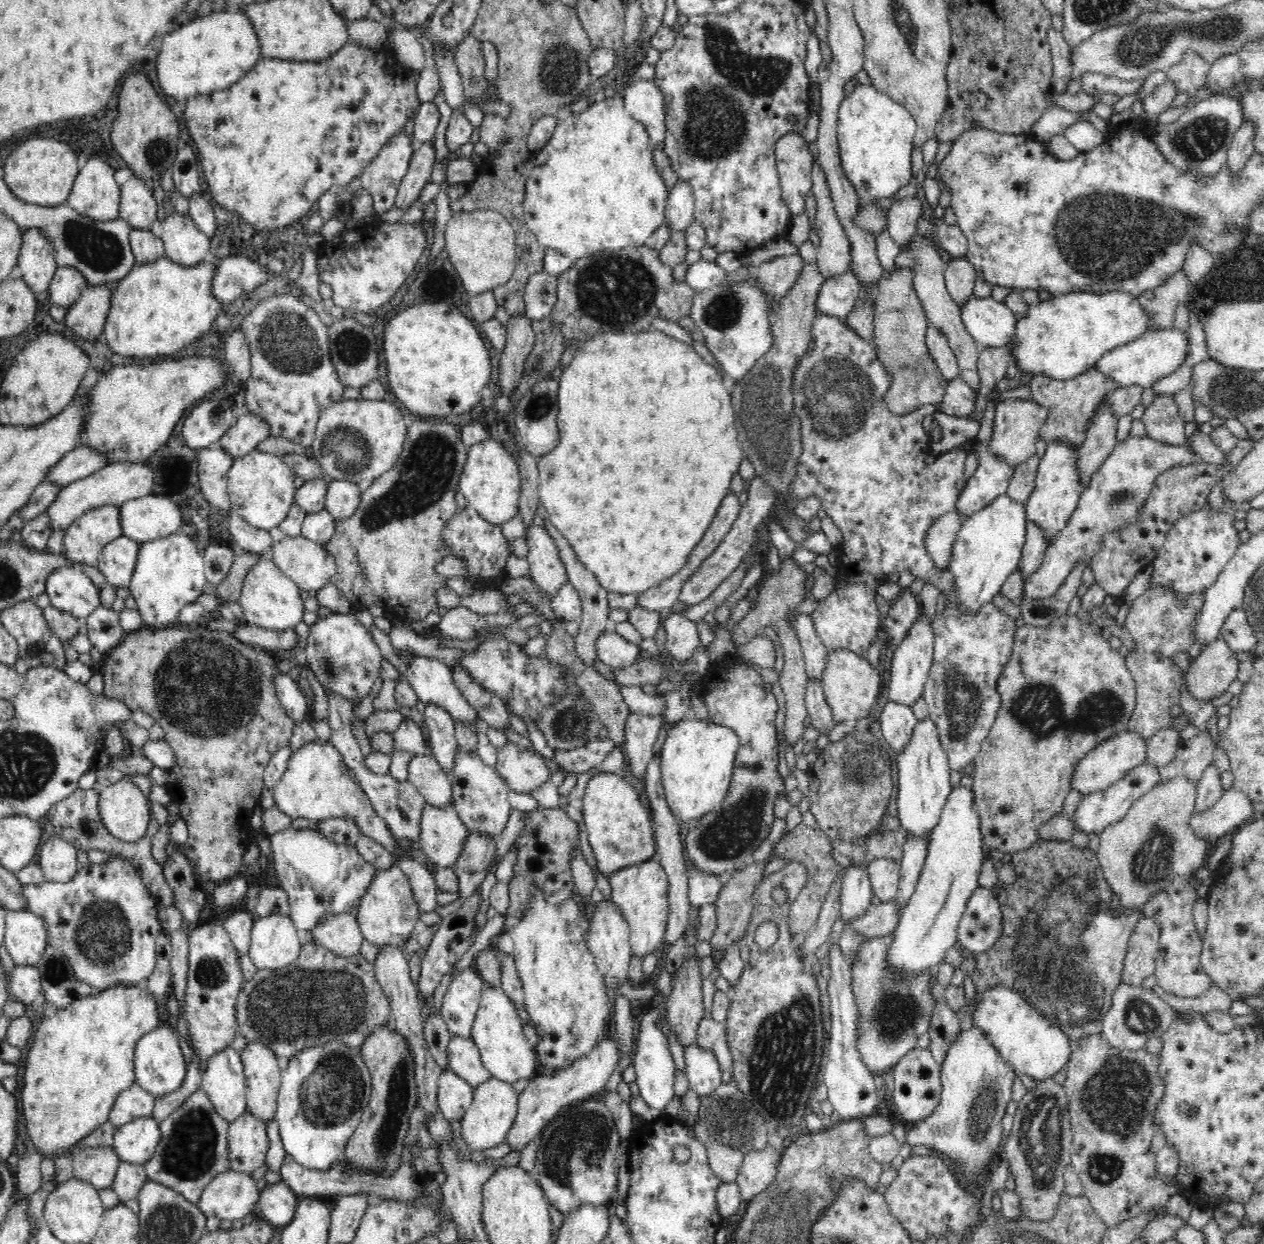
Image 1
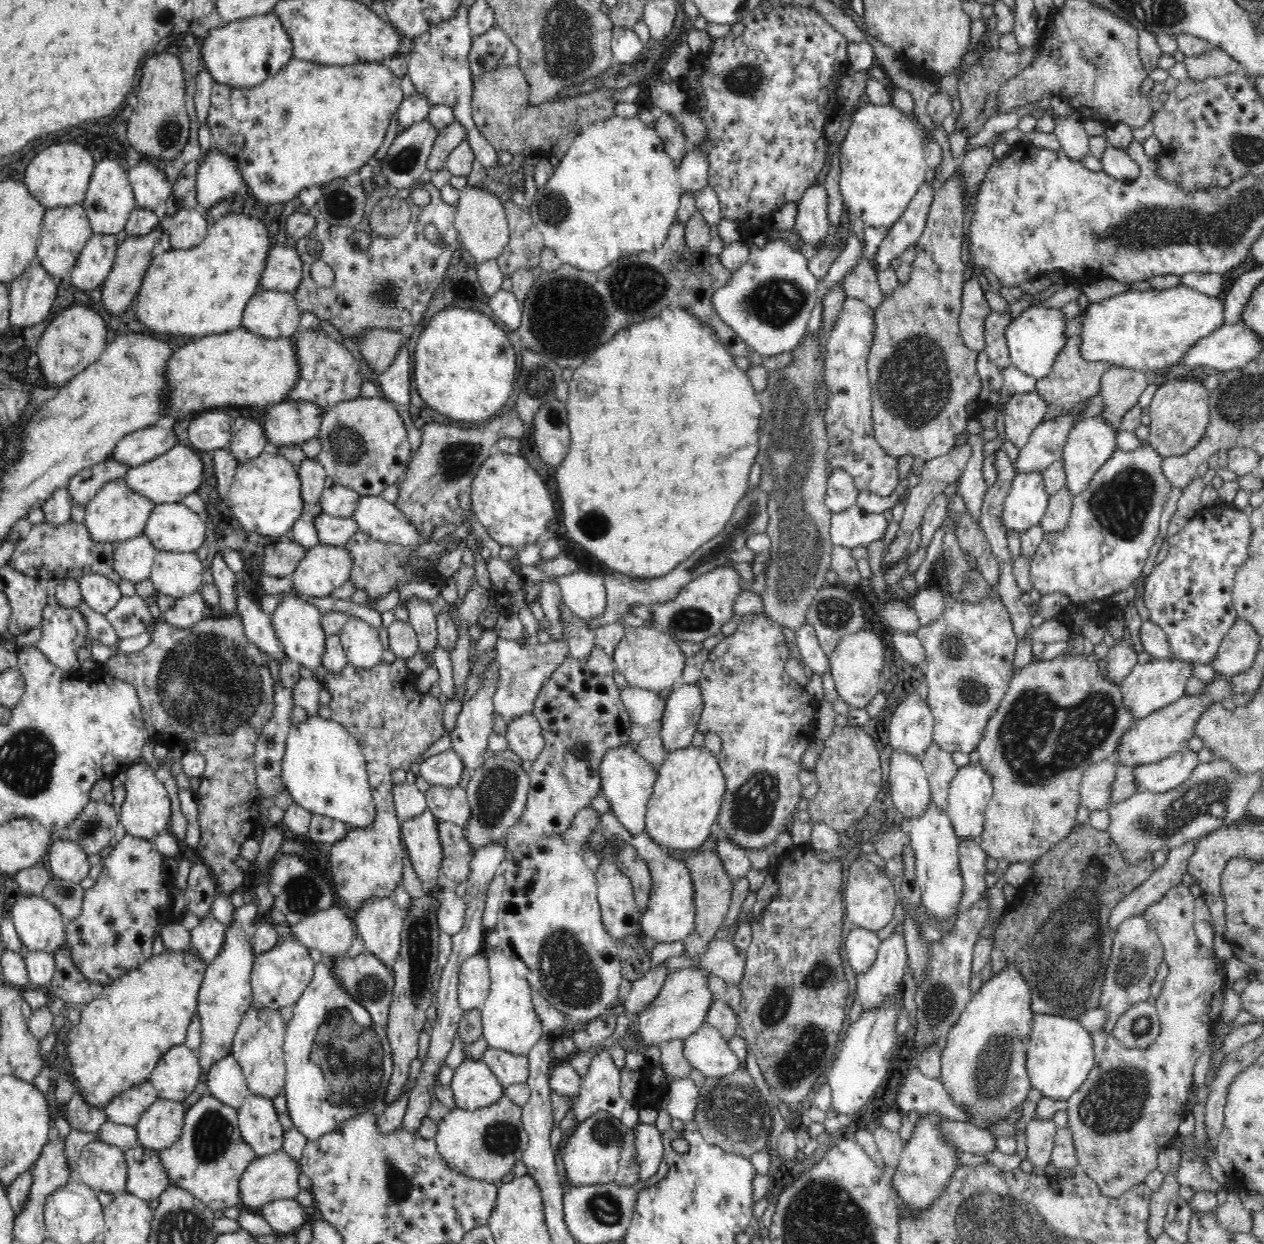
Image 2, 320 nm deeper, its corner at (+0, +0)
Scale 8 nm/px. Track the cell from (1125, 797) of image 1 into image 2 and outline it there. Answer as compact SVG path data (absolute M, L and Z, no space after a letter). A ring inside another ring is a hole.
M1186 747L1159 762L1136 767L1135 785L1140 791L1165 793L1186 783L1198 766L1198 753Z

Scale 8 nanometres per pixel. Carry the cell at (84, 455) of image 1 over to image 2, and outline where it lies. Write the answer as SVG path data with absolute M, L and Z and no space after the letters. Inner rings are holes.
M156 425L132 433L118 442L110 456L131 467L150 462L156 456L174 448L179 442L172 429Z

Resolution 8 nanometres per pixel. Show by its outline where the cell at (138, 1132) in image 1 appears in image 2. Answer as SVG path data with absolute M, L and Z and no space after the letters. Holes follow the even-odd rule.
M156 1099L135 1127L139 1146L158 1152L173 1146L182 1135L186 1111L190 1108L181 1102Z

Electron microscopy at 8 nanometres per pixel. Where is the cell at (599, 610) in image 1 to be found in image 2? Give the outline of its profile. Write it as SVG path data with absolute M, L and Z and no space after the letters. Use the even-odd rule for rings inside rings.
M594 646L586 659L574 659L574 656L568 654L567 658L552 672L551 678L547 679L547 682L543 683L540 688L532 715L538 719L542 727L545 746L528 772L531 784L522 816L504 836L504 845L506 845L504 860L509 860L509 854L513 853L517 846L529 845L542 837L564 833L565 830L568 830L576 813L584 807L590 807L592 798L601 794L599 767L602 758L610 749L617 749L619 746L631 742L632 724L622 703L620 688L613 680L615 672L613 659L610 659L602 648Z

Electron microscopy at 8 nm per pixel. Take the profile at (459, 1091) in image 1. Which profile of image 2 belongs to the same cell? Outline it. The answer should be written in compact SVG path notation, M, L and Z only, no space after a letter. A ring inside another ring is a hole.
M464 1059L451 1080L456 1108L478 1110L498 1102L505 1088L482 1060Z

